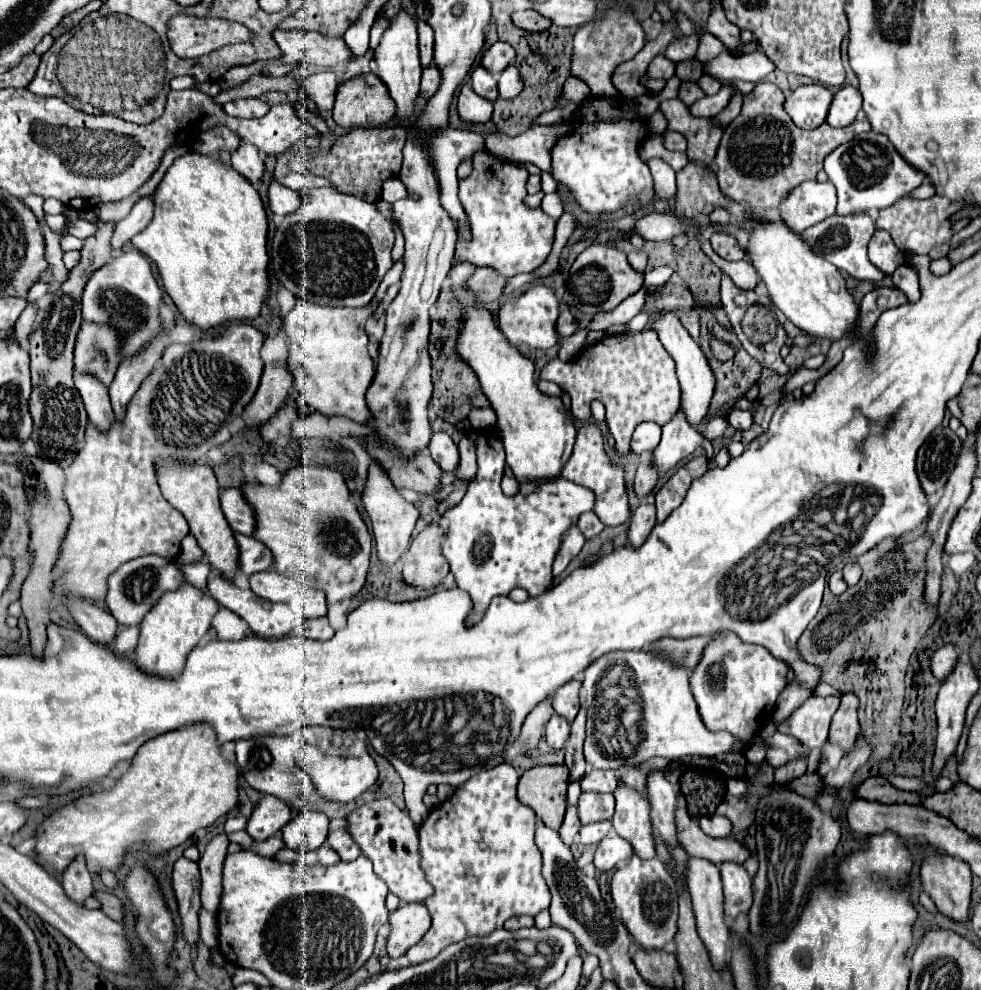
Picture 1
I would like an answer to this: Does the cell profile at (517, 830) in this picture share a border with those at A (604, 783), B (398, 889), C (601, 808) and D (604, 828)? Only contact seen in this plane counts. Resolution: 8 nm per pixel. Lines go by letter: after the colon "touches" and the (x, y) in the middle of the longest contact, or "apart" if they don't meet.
A: apart
B: touches (421, 867)
C: apart
D: apart

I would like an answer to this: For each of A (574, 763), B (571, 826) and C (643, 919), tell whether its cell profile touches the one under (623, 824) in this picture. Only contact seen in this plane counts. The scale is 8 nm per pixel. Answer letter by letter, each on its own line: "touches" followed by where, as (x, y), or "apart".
A: apart
B: apart
C: touches (644, 859)

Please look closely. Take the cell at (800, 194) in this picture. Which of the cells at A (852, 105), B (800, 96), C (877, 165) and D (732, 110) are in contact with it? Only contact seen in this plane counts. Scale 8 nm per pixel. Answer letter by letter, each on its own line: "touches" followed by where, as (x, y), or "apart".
A: apart
B: apart
C: touches (836, 194)
D: apart

